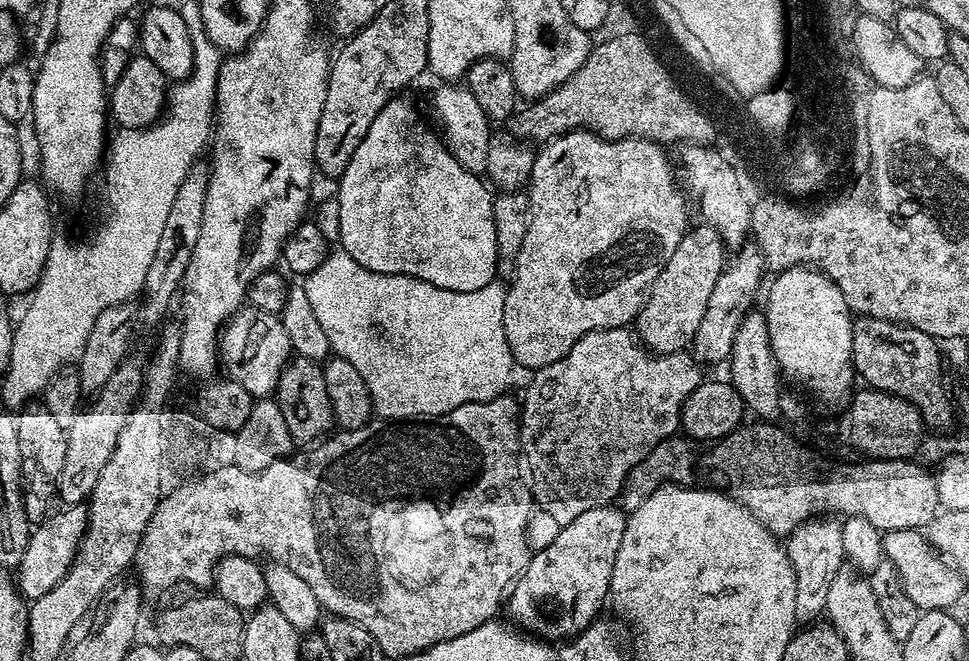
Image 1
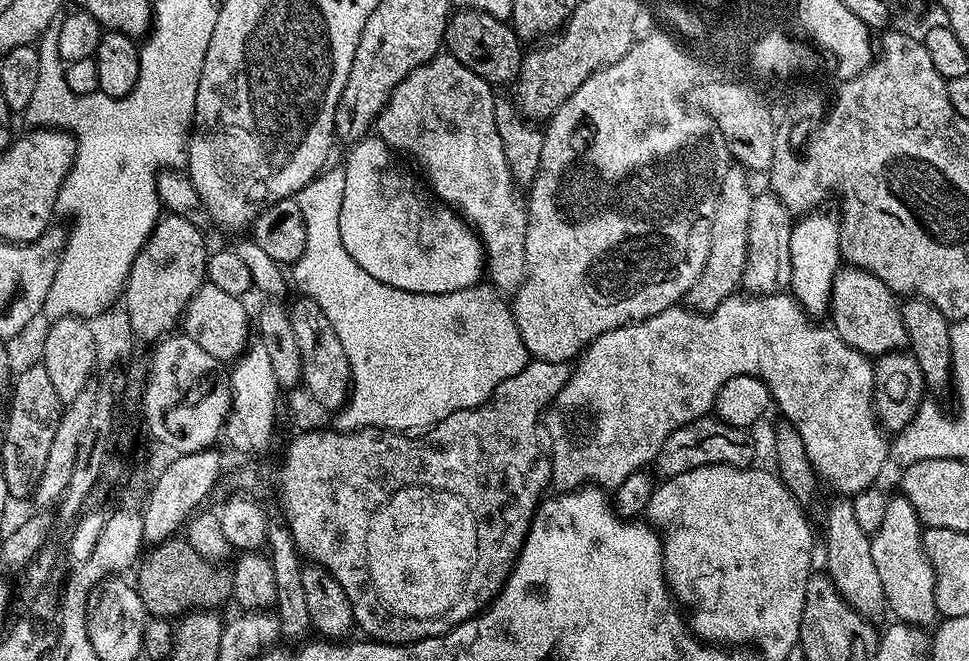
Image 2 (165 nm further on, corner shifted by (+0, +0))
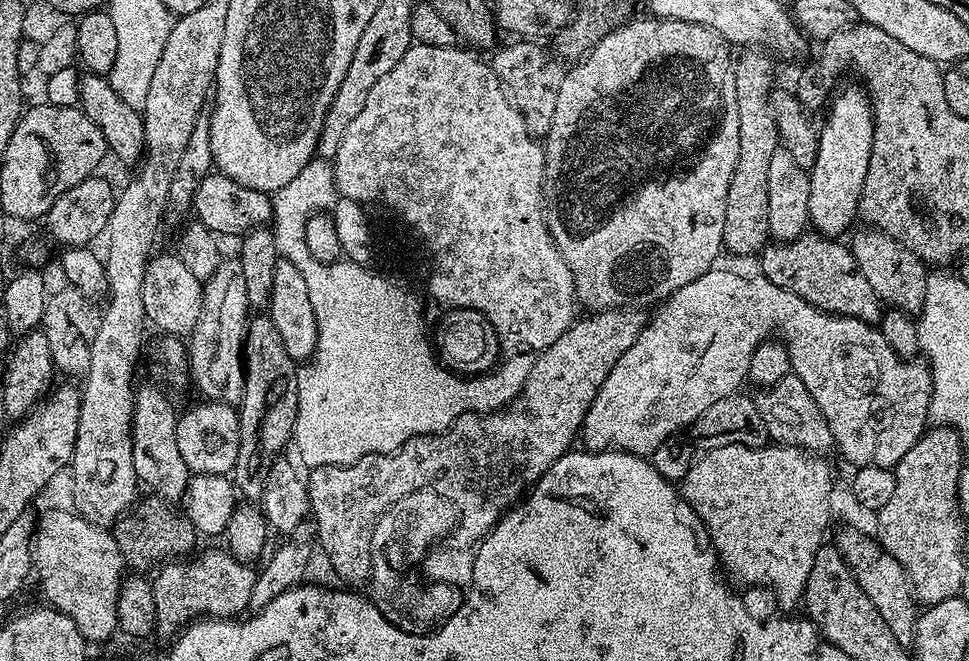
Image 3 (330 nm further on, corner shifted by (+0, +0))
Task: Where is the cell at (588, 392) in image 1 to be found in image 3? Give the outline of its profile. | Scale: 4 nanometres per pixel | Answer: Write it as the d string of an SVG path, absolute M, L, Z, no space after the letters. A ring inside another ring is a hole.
M713 266L706 274L694 278L694 282L679 288L674 295L668 297L655 309L656 313L653 311L649 315L647 324L638 334L634 344L622 354L622 358L618 358L618 362L614 362L610 374L606 374L602 386L596 391L594 402L590 402L582 425L583 447L589 452L607 452L612 449L629 452L635 456L651 457L652 452L658 450L658 446L667 444L669 440L680 434L683 428L684 431L691 429L692 423L706 410L710 410L710 406L714 406L714 402L718 398L733 395L735 388L732 387L736 384L736 376L743 377L748 371L750 354L754 350L758 350L758 346L765 340L777 336L788 346L792 363L791 375L802 378L802 382L806 382L806 390L810 390L810 398L814 398L814 402L818 402L818 410L822 410L822 414L830 426L832 442L838 452L840 448L841 454L856 468L864 468L867 464L877 464L879 468L895 469L902 454L906 454L906 450L910 450L910 446L914 446L914 442L918 442L926 431L926 423L929 421L928 407L932 397L932 370L927 363L920 358L899 356L890 346L890 342L886 342L886 338L882 338L879 327L862 322L858 318L833 316L830 312L818 310L814 306L810 306L810 302L798 298L798 294L794 294L782 286L774 286L774 282L770 282L765 276L759 274L743 276L740 272L727 272L726 269L720 267Z

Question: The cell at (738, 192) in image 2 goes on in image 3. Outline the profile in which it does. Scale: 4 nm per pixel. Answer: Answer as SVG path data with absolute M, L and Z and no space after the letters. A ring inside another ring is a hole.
M744 50L741 54L739 53L738 59L735 61L736 65L736 97L738 98L738 162L734 166L734 174L730 178L730 190L728 191L728 201L726 202L726 222L724 223L724 248L727 251L732 251L736 256L748 256L759 253L761 249L769 243L770 237L768 235L768 203L766 202L766 178L770 171L770 158L774 158L776 149L781 143L780 139L780 128L776 125L776 115L772 109L772 98L771 95L774 91L774 85L777 83L776 80L776 68L772 65L773 57L764 50Z

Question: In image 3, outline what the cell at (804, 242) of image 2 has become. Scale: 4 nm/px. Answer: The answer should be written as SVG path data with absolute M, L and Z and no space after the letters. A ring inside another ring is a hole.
M841 87L831 97L830 107L827 109L827 112L829 111L828 117L825 118L824 125L821 123L818 128L820 138L818 158L808 172L810 178L808 218L815 231L819 232L821 236L829 238L843 237L843 232L846 231L845 233L847 233L853 227L853 225L851 226L852 219L855 221L860 211L860 199L862 198L862 186L866 182L866 170L870 170L870 154L874 146L876 122L872 119L872 101L869 100L867 92L864 91L863 87L855 87Z

